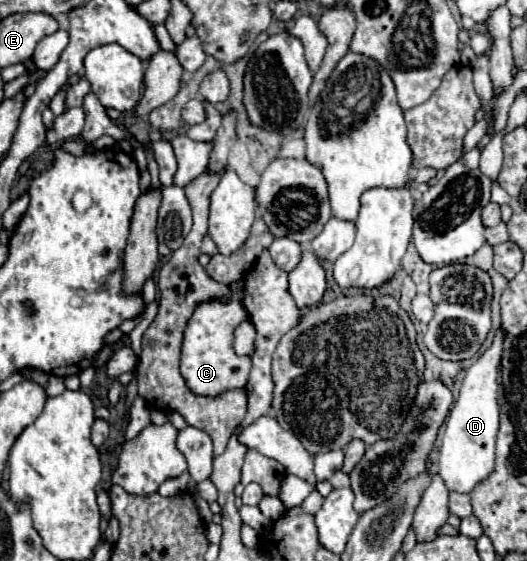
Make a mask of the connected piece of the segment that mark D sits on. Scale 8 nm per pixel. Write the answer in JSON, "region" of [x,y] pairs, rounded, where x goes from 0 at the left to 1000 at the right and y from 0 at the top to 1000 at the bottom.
{"region":[[[956,585],[941,588],[937,610],[930,620],[911,631],[911,638],[884,660],[869,717],[861,720],[854,745],[846,752],[846,770],[835,795],[835,848],[846,859],[850,873],[896,877],[896,870],[922,852],[937,834],[937,788],[945,772],[945,674],[949,674],[949,638]]]}

